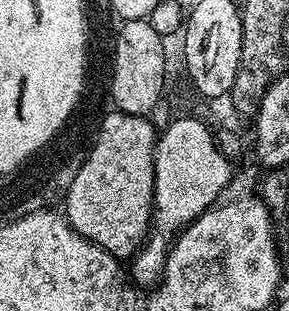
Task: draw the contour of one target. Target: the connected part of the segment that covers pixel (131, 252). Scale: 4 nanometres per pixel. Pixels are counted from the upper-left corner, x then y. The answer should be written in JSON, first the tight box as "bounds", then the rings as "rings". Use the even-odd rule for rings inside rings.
{"bounds":[63,115,156,261],"rings":[[[114,115],[105,123],[98,151],[94,151],[93,158],[86,163],[85,170],[77,177],[77,182],[72,184],[73,191],[68,194],[63,206],[63,214],[75,233],[99,245],[107,253],[122,261],[132,260],[136,255],[137,248],[145,242],[153,222],[153,182],[155,181],[153,154],[156,148],[156,138],[149,134],[149,127],[146,127],[140,119]]]}

